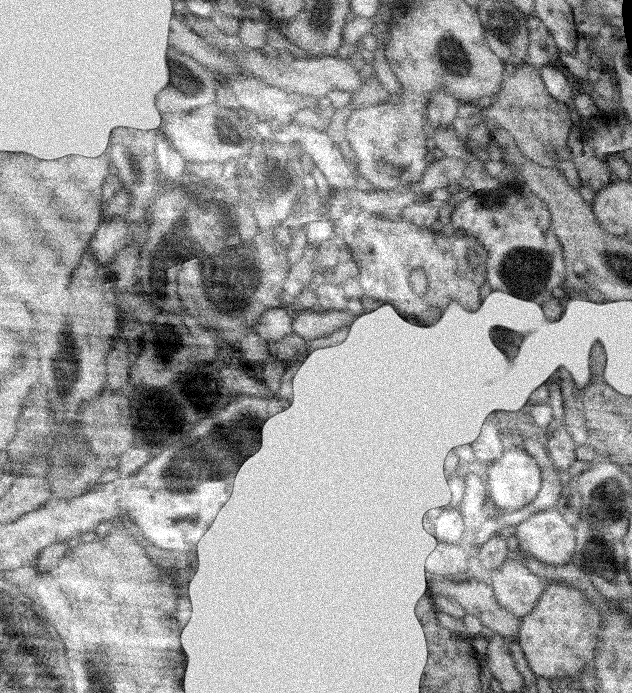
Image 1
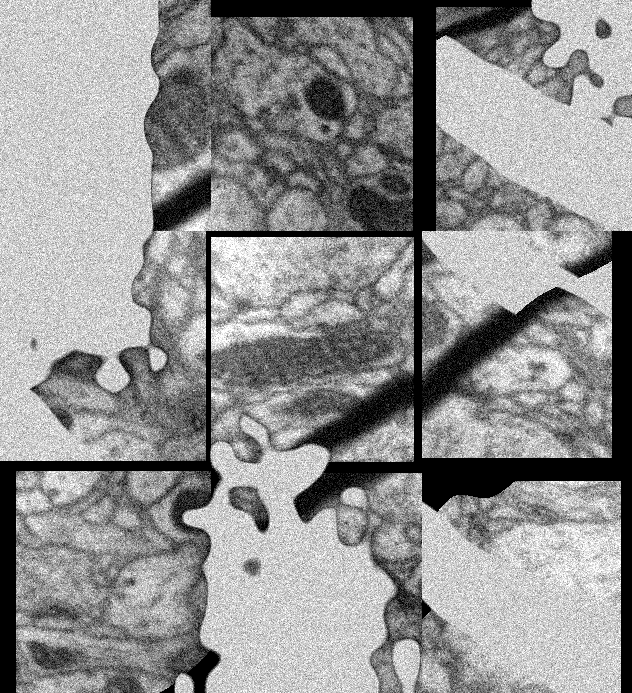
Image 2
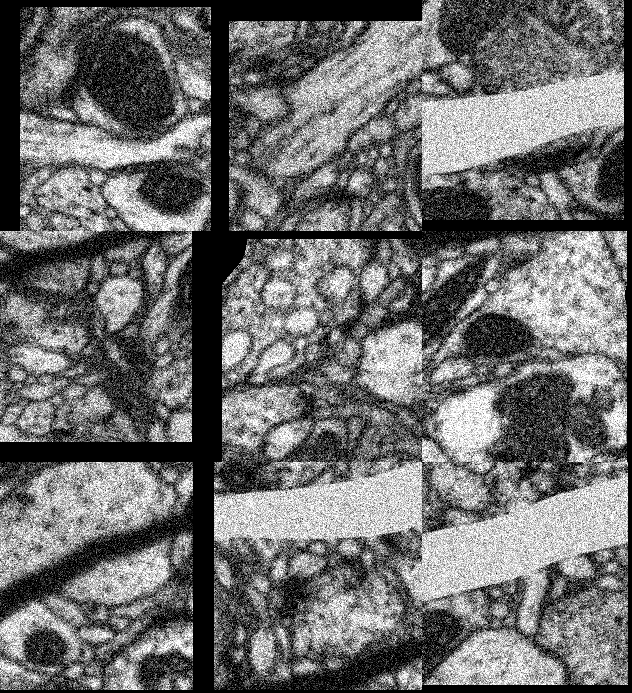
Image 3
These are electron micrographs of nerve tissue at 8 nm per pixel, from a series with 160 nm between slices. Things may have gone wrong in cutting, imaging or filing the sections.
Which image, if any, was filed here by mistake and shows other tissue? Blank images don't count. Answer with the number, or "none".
3

